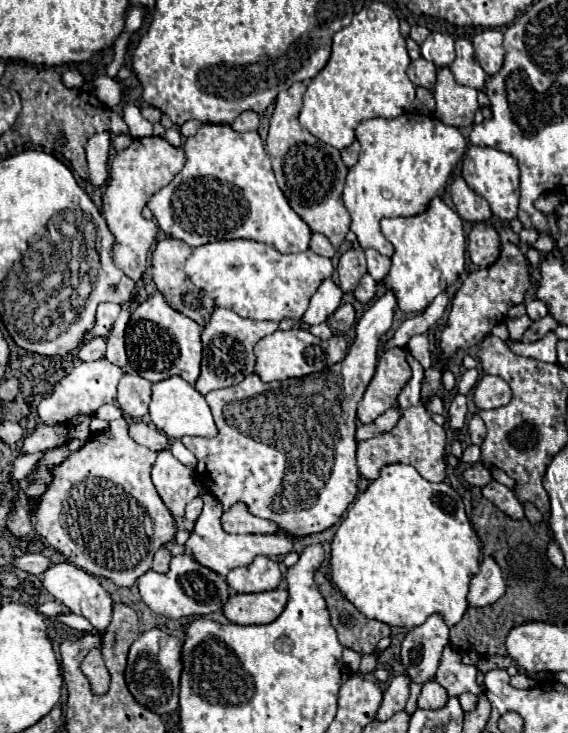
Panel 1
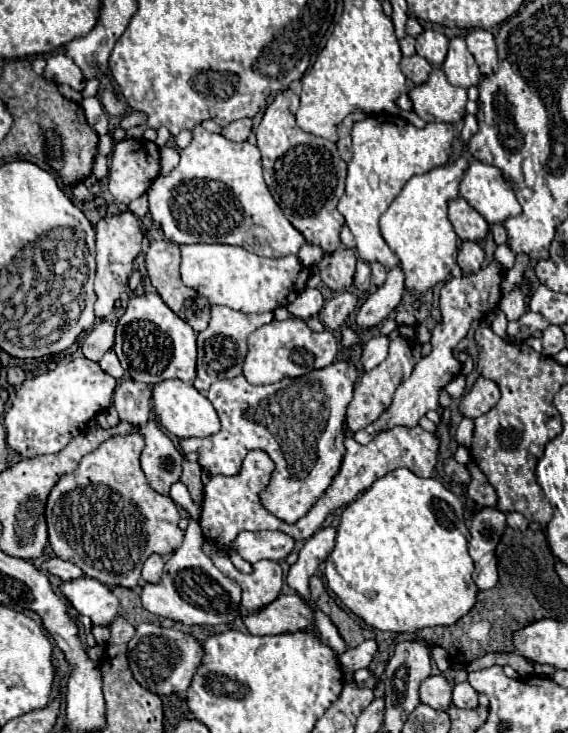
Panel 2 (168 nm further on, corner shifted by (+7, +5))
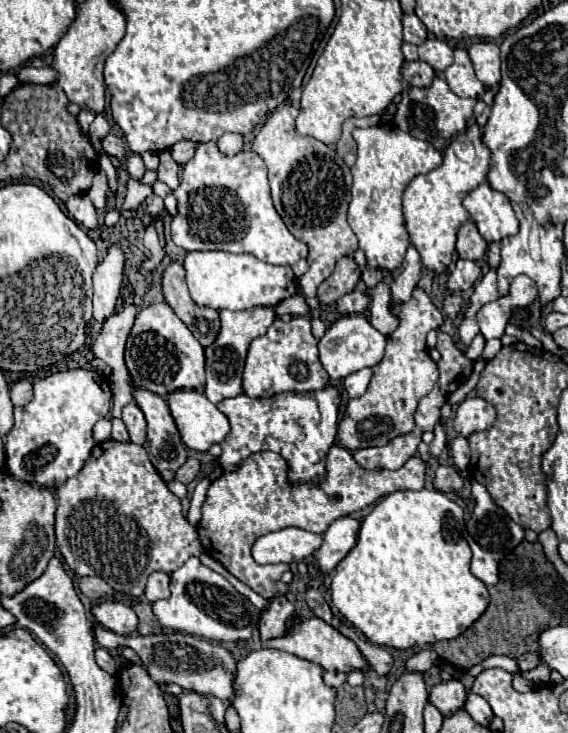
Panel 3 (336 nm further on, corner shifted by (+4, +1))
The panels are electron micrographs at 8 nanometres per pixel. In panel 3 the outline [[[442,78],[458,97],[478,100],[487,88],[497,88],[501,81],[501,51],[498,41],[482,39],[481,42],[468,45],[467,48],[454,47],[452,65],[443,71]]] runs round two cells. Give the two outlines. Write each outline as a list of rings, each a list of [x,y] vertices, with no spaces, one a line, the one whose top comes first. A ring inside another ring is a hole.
[[[482,39],[466,48],[476,78],[487,88],[497,88],[501,81],[501,51],[498,41]]]
[[[459,46],[459,49],[454,47],[452,65],[443,71],[442,78],[458,97],[478,100],[487,91],[487,87],[476,78],[471,57],[462,46]]]

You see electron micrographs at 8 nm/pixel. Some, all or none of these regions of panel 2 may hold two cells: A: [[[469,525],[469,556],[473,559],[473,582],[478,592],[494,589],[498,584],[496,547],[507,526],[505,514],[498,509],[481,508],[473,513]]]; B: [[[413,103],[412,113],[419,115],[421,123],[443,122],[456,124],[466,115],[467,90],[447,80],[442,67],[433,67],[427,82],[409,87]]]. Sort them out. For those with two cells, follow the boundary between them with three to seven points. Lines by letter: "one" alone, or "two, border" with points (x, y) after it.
A: one
B: one

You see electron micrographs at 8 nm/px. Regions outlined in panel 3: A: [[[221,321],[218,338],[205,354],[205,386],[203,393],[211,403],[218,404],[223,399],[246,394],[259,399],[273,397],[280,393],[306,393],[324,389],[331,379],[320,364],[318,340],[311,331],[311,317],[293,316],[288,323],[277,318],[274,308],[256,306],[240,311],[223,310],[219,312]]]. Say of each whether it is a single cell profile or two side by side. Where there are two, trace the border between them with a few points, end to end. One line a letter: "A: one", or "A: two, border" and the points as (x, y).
A: two, border (276, 318), (263, 334), (256, 336), (248, 345), (241, 375), (241, 390), (243, 393)

